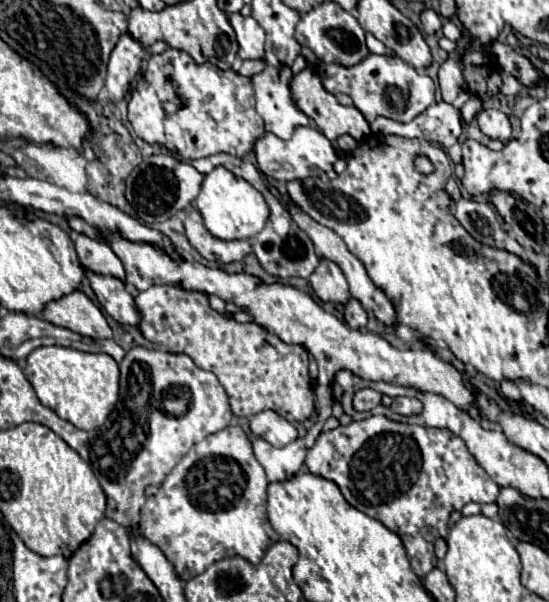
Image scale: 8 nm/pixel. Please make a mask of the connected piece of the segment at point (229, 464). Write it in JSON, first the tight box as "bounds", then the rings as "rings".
{"bounds":[137,427,279,581],"rings":[[[227,427],[197,443],[165,477],[159,491],[153,497],[147,497],[141,509],[137,531],[141,537],[145,537],[163,551],[163,555],[171,561],[171,565],[183,581],[201,575],[211,563],[225,557],[239,555],[257,565],[263,559],[265,551],[279,541],[279,535],[273,531],[267,519],[267,483],[269,481],[265,477],[265,471],[255,459],[251,441],[245,435],[245,431],[241,427]]]}

